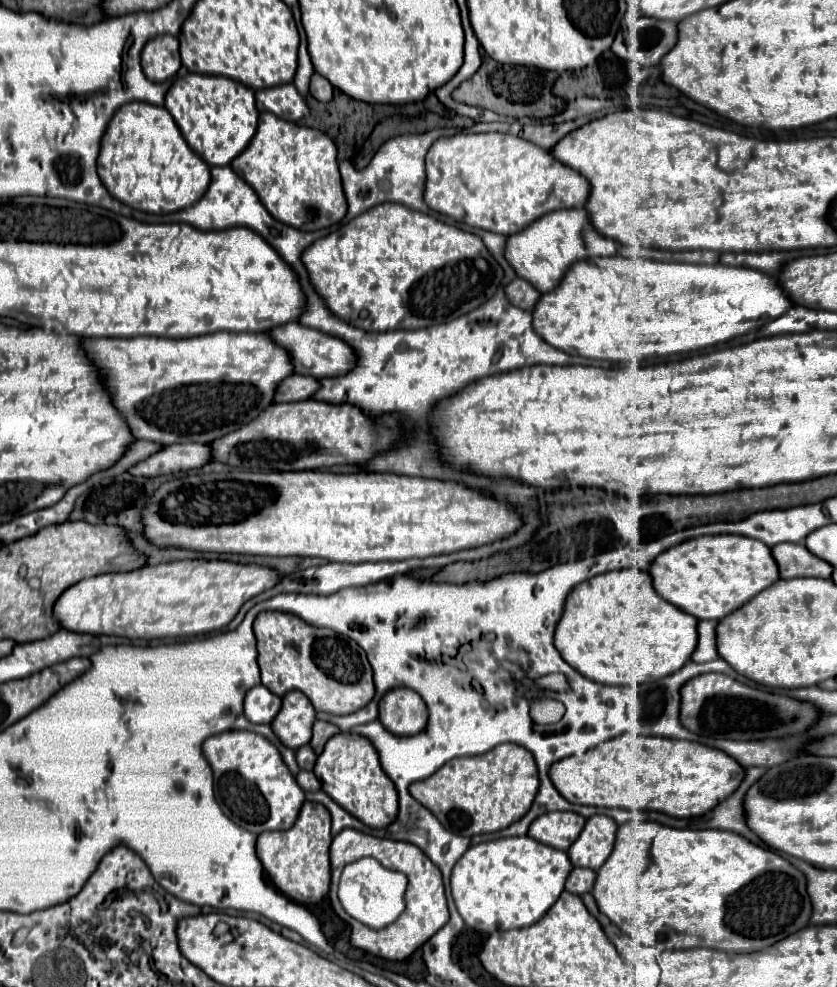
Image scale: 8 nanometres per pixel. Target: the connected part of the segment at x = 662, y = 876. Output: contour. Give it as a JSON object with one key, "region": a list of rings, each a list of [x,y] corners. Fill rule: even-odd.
{"region":[[[628,821],[618,827],[616,833],[616,845],[610,857],[604,861],[604,865],[596,871],[596,881],[592,887],[592,895],[600,907],[600,911],[628,937],[640,941],[642,945],[652,945],[660,949],[694,949],[694,947],[708,947],[708,949],[718,949],[726,953],[752,953],[752,951],[762,951],[770,947],[772,943],[778,943],[780,939],[800,931],[802,927],[808,925],[812,905],[806,893],[806,879],[796,867],[792,867],[784,857],[778,853],[758,847],[750,843],[748,839],[732,833],[732,831],[716,831],[716,829],[674,829],[666,827],[654,821]]]}

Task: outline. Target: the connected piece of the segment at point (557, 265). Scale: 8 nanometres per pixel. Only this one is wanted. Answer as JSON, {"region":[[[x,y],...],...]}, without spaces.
{"region":[[[558,209],[532,221],[524,231],[510,235],[506,239],[504,257],[520,279],[526,279],[540,293],[548,293],[556,283],[560,283],[564,271],[574,261],[586,257],[610,257],[616,255],[616,251],[616,241],[596,233],[584,209]]]}

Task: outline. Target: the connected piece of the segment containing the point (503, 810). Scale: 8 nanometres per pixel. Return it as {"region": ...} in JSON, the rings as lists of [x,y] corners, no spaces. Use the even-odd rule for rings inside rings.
{"region":[[[516,743],[496,745],[488,753],[448,761],[428,779],[410,785],[410,795],[420,801],[444,829],[472,837],[500,831],[526,815],[538,793],[538,771],[528,749]]]}

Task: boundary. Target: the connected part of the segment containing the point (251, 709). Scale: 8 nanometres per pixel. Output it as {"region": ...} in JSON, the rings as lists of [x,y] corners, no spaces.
{"region":[[[262,685],[252,687],[244,699],[244,715],[250,723],[270,723],[278,715],[280,707],[282,699]]]}

